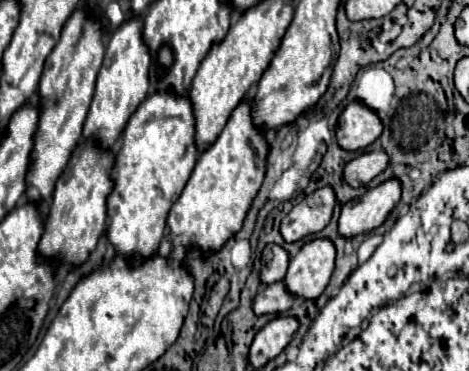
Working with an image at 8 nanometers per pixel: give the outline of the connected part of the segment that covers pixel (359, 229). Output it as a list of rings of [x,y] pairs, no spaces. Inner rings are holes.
[[[387,180],[373,190],[367,190],[357,200],[351,200],[341,208],[339,216],[339,234],[343,238],[355,238],[367,234],[373,228],[381,226],[389,212],[401,198],[399,180]]]

